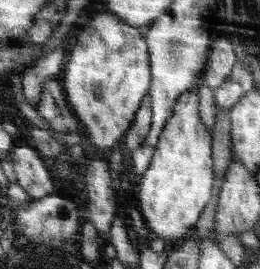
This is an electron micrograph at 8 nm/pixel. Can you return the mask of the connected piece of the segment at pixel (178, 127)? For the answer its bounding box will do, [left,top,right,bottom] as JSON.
[140,91,213,246]

